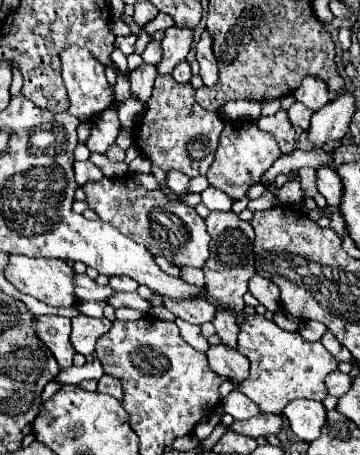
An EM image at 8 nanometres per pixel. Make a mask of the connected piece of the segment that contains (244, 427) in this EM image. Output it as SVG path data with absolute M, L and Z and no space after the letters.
M258 414L250 420L234 420L228 430L236 432L236 434L244 434L250 438L258 438L258 436L266 436L266 434L278 434L282 424L282 416L274 416L274 414Z

